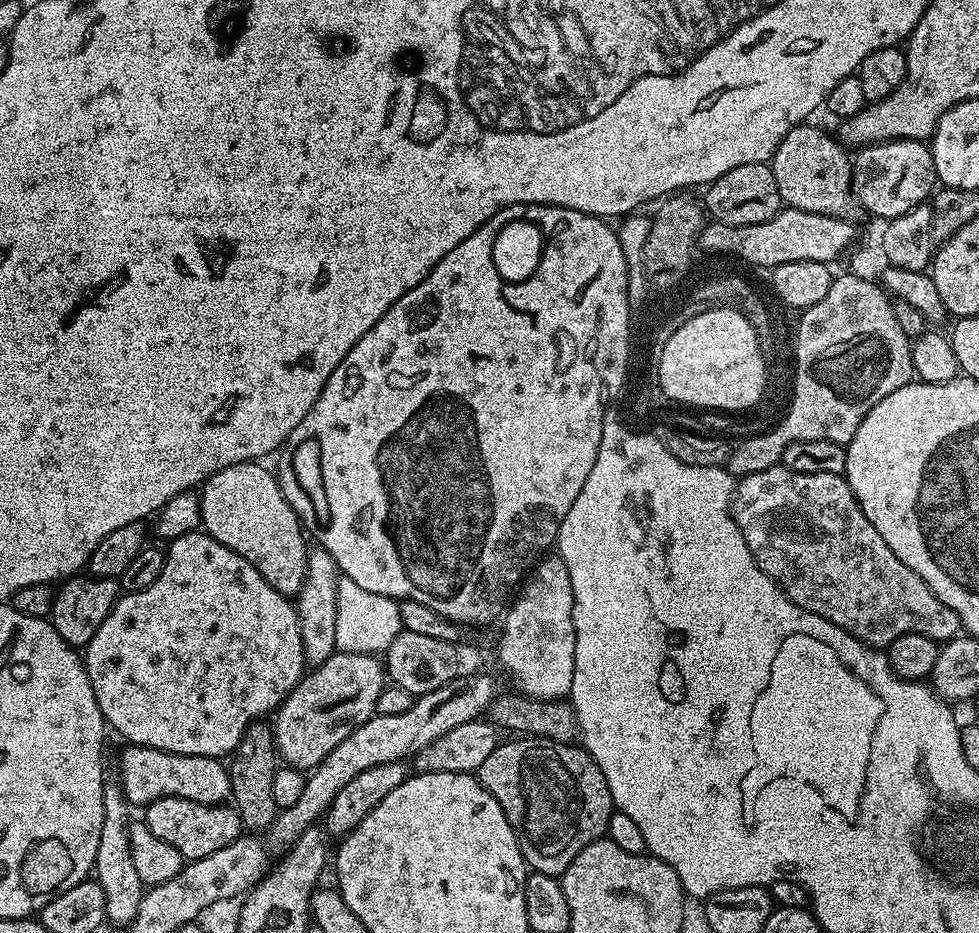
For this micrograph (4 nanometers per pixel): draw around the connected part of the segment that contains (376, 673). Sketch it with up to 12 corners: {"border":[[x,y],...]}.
{"border":[[336,651],[274,713],[285,765],[317,768],[376,711],[386,668]]}

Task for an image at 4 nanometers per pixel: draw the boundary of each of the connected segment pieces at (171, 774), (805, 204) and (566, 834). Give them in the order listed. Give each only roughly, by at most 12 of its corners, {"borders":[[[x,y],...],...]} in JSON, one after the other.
{"borders":[[[125,747],[118,779],[132,806],[158,798],[223,804],[214,756]],[[812,122],[772,155],[787,207],[856,222],[845,145]],[[508,738],[481,786],[531,871],[563,877],[608,831],[606,774],[575,743]]]}

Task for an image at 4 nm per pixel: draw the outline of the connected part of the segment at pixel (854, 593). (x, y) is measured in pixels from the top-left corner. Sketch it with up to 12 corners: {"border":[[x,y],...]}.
{"border":[[843,475],[737,479],[732,520],[802,610],[887,649],[961,635]]}

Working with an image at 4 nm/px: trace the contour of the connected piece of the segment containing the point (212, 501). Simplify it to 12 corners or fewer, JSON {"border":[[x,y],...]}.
{"border":[[226,466],[198,492],[209,536],[278,594],[306,578],[309,545],[279,479]]}

